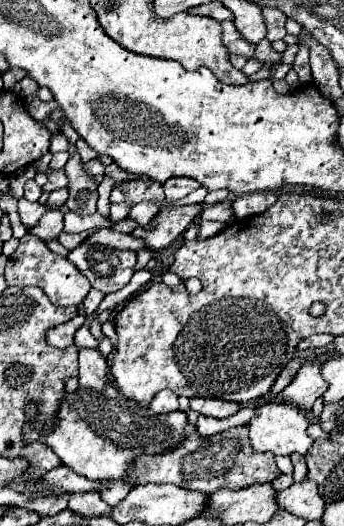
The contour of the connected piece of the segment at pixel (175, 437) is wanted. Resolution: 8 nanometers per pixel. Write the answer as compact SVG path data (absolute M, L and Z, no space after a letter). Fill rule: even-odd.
M109 383L101 393L85 387L79 387L75 393L65 393L59 409L59 427L41 435L27 425L23 437L25 441L41 441L49 445L63 465L91 481L121 481L137 455L157 455L159 451L171 451L171 447L177 447L185 435L185 417L187 415L181 411L151 415L147 407L127 399L113 383Z

